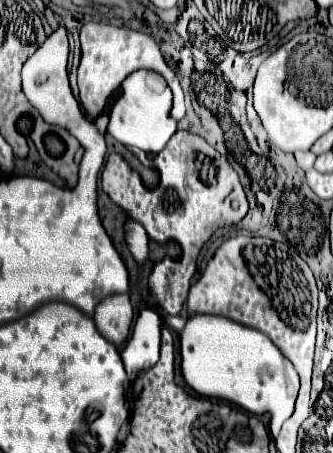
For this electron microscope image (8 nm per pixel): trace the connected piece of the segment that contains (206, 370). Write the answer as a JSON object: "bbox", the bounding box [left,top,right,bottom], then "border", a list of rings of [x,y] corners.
{"bbox":[181,314,299,436],"border":[[[199,314],[187,322],[181,334],[181,372],[185,382],[201,396],[227,400],[255,416],[269,412],[273,436],[293,414],[299,392],[299,374],[285,354],[263,332],[223,316]]]}

